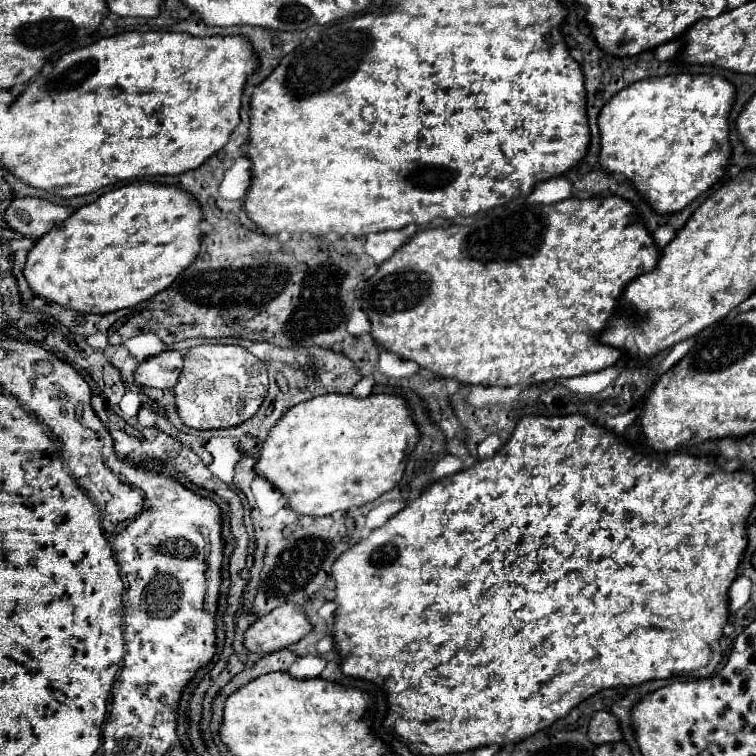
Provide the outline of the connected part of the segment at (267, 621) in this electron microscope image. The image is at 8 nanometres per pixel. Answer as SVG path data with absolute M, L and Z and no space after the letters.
M282 603L268 615L260 617L244 635L250 653L268 655L290 647L312 631L312 623L298 603Z

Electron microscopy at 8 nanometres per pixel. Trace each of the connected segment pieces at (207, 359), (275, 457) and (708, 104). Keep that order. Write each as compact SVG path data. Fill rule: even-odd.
M198 345L190 349L184 357L186 361L180 373L180 383L172 393L176 395L180 417L188 427L192 429L220 429L228 425L234 427L250 419L260 409L260 403L268 393L268 375L266 365L250 351L246 351L240 345Z
M320 395L300 405L288 409L280 421L270 431L264 441L260 463L256 463L256 473L274 483L276 489L288 499L300 515L324 517L336 511L348 511L352 507L362 507L382 493L394 489L406 469L408 455L414 451L420 439L418 425L412 417L412 409L404 397L398 395L370 395L358 399L354 395Z
M666 75L640 79L618 91L598 117L602 133L600 163L612 175L626 175L642 197L658 213L674 213L684 209L704 191L712 189L726 175L730 159L730 127L728 117L736 101L736 89L730 81L718 75Z

